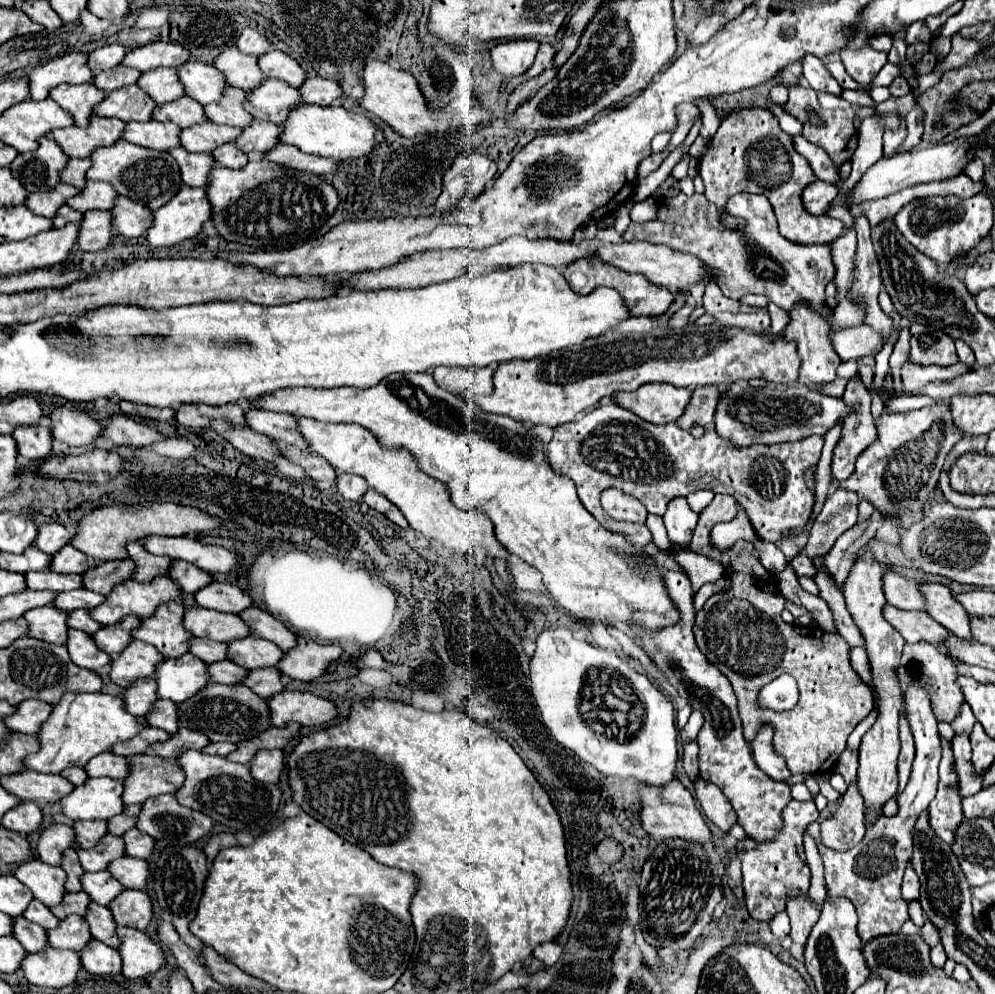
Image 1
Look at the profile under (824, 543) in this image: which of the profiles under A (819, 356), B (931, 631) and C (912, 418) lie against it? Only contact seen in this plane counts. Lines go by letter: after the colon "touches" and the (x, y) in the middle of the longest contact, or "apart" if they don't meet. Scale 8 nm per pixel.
A: apart
B: apart
C: touches (848, 490)

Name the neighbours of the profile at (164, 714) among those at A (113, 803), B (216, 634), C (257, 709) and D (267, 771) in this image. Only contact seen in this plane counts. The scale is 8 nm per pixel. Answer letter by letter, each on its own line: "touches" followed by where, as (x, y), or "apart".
A: apart
B: apart
C: touches (178, 715)
D: apart

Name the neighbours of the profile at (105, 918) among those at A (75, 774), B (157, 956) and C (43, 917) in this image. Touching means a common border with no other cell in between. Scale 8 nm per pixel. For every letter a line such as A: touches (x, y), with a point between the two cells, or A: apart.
A: apart
B: touches (118, 937)
C: apart

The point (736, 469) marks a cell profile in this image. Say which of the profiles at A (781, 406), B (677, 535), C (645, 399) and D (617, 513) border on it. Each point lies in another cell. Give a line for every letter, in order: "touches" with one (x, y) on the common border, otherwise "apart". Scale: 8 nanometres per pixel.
A: touches (761, 443)
B: touches (670, 501)
C: touches (641, 416)
D: touches (624, 492)

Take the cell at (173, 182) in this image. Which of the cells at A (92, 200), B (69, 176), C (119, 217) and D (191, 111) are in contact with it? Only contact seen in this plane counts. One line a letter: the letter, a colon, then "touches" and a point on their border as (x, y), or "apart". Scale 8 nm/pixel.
A: touches (106, 182)
B: touches (88, 169)
C: touches (135, 200)
D: apart

